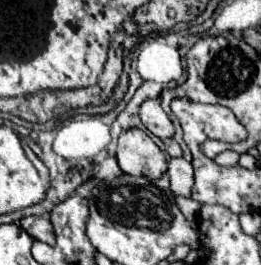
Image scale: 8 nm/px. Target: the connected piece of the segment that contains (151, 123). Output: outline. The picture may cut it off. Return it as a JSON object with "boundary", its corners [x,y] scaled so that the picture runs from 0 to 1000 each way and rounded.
{"boundary":[[[605,370],[544,385],[544,400],[536,400],[536,453],[613,528],[636,528],[636,521],[667,513],[667,475],[659,475],[651,445],[636,438],[636,423],[621,415]]]}

